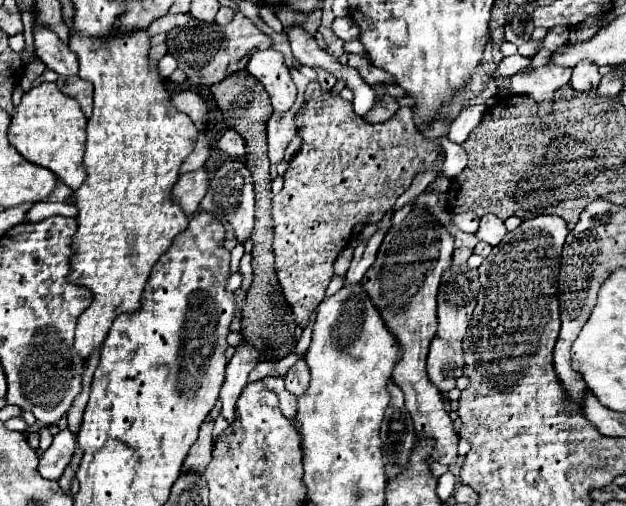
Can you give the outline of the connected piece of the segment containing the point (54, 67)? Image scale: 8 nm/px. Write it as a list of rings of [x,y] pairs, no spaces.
[[[44,25],[34,27],[34,51],[38,59],[58,75],[76,75],[78,73],[78,57],[60,37]]]

